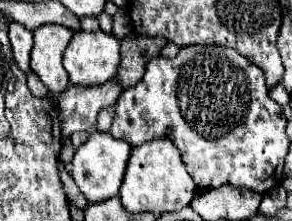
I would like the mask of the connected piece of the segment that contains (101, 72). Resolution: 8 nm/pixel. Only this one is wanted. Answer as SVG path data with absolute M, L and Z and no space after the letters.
M78 31L64 51L64 69L74 85L102 85L116 77L120 41L104 31Z

